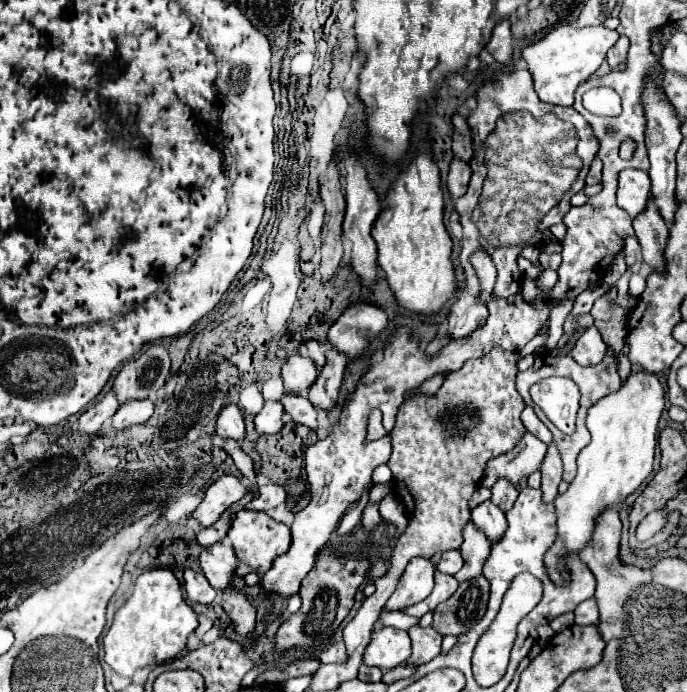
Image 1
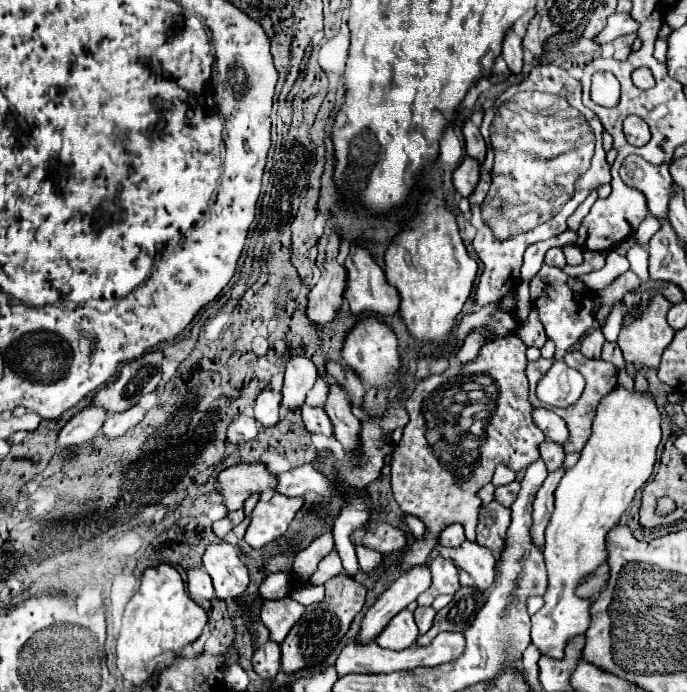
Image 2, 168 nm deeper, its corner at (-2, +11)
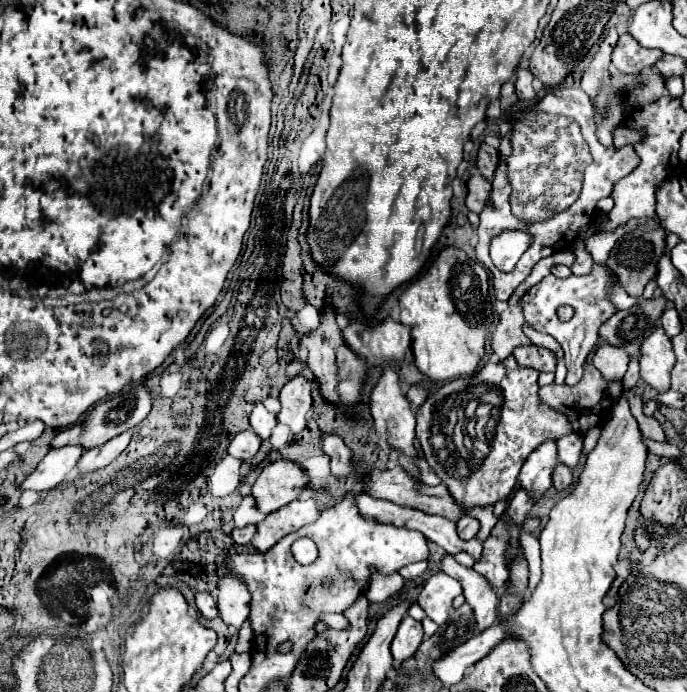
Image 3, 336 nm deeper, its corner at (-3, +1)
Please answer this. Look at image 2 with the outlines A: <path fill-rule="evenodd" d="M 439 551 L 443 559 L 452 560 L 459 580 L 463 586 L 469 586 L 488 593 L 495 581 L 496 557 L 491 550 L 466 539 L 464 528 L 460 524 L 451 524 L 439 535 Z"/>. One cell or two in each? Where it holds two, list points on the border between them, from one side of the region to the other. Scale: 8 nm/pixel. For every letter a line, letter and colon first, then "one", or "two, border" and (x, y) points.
A: two, border (465, 538), (457, 547), (439, 547)

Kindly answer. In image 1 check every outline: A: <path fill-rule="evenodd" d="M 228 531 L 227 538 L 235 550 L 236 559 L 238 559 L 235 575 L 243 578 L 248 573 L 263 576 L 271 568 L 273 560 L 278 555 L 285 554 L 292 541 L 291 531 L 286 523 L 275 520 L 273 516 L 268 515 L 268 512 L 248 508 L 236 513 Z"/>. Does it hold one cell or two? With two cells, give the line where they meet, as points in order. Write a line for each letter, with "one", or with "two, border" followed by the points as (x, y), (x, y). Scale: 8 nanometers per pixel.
A: one

